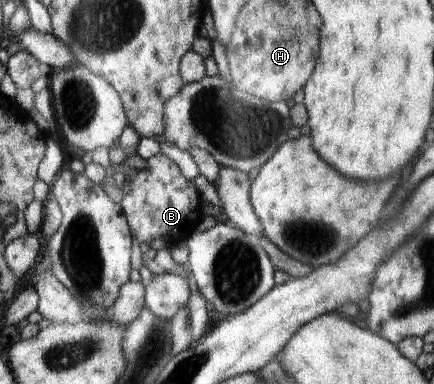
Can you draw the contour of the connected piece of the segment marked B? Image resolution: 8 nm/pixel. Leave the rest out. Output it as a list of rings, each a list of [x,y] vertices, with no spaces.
[[[158,153],[147,162],[146,168],[134,169],[130,176],[122,178],[127,189],[122,189],[118,193],[120,198],[115,198],[125,212],[131,233],[146,246],[156,238],[161,238],[167,244],[174,242],[174,238],[189,238],[200,222],[200,196],[194,182],[184,178],[180,168],[164,153]]]

